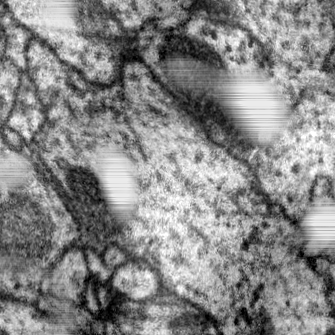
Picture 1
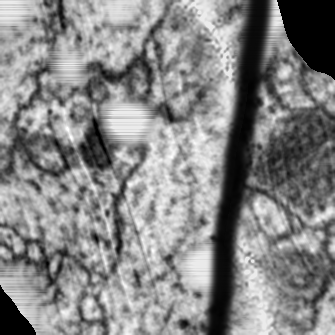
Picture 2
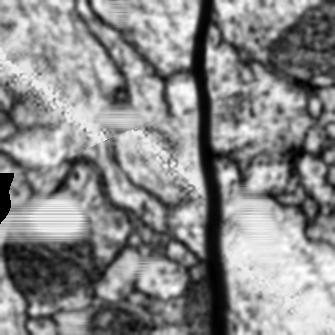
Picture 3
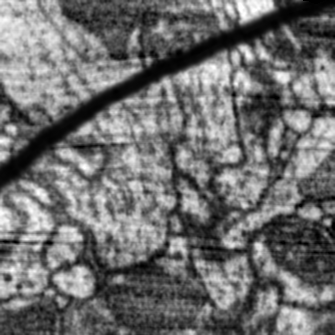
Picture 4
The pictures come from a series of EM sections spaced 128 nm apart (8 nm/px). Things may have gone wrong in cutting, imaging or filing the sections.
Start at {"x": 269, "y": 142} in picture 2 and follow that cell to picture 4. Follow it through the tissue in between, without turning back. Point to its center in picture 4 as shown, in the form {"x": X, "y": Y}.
{"x": 22, "y": 274}

